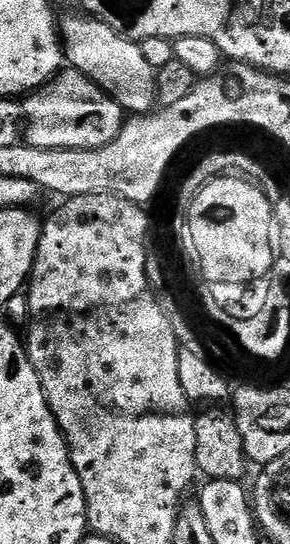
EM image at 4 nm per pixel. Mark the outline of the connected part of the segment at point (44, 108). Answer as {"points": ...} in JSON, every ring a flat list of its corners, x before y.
{"points":[[75,70,61,71,51,84,31,93,24,102,28,129,25,132,23,129,22,136,34,148,94,150,114,142,126,123,126,113,120,103]]}

